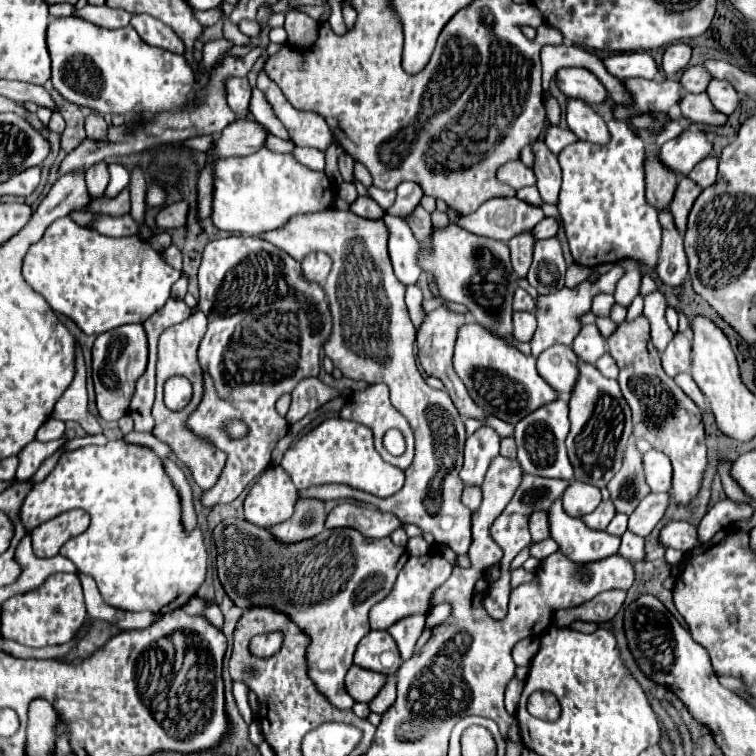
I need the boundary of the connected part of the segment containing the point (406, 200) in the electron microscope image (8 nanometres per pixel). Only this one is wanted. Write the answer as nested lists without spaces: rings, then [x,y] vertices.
[[[400,183],[398,185],[398,197],[394,201],[394,205],[388,209],[390,215],[394,217],[402,217],[406,219],[408,215],[412,215],[412,211],[420,205],[420,199],[422,199],[422,189],[416,185],[416,183]]]

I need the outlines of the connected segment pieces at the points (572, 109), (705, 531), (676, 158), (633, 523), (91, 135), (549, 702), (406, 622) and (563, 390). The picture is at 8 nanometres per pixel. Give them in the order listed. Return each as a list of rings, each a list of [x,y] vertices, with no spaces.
[[[572,99],[568,103],[568,111],[566,111],[566,121],[570,131],[582,139],[582,141],[590,141],[596,145],[606,145],[610,143],[610,131],[604,123],[604,119],[600,115],[596,115],[590,105],[586,105],[580,99]]]
[[[728,497],[720,499],[720,501],[716,501],[708,509],[708,513],[704,515],[704,519],[700,521],[700,525],[698,525],[700,539],[708,541],[718,529],[728,527],[728,523],[734,521],[734,519],[748,521],[752,517],[752,513],[754,513],[754,509],[746,501],[734,501],[734,499],[728,499]]]
[[[686,131],[678,139],[664,143],[658,151],[658,159],[664,167],[678,175],[688,175],[696,163],[708,157],[712,151],[706,133],[702,131]]]
[[[648,493],[640,505],[634,509],[628,521],[628,529],[634,531],[640,537],[646,537],[652,533],[656,523],[664,517],[666,509],[670,505],[670,495],[668,493]]]
[[[92,113],[90,117],[86,117],[86,135],[88,135],[88,139],[104,141],[106,139],[106,131],[108,131],[108,125],[98,113]]]
[[[536,691],[528,699],[529,713],[542,721],[556,721],[560,717],[561,707],[558,699],[549,692]]]
[[[408,615],[386,629],[394,637],[404,661],[412,657],[414,645],[424,629],[424,621],[426,621],[426,615]]]
[[[552,345],[538,357],[538,373],[560,395],[568,395],[574,379],[578,379],[578,357],[568,345]]]

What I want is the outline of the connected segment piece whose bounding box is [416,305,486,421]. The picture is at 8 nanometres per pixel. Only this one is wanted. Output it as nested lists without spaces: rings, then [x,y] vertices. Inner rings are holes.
[[[438,307],[436,311],[428,313],[426,319],[422,321],[422,325],[418,327],[418,333],[416,333],[416,345],[418,345],[418,357],[420,357],[420,365],[422,369],[426,371],[426,375],[430,377],[438,377],[444,387],[448,389],[458,413],[462,417],[472,417],[472,419],[480,419],[484,421],[486,419],[486,413],[470,399],[464,383],[458,379],[458,375],[454,373],[454,367],[452,367],[452,355],[454,355],[454,343],[456,343],[456,337],[458,337],[458,329],[466,323],[466,315],[462,313],[454,313],[450,311],[448,307]]]

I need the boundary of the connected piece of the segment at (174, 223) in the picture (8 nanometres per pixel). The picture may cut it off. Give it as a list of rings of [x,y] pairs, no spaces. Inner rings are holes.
[[[178,201],[178,203],[166,205],[156,215],[156,227],[158,229],[184,227],[186,225],[186,213],[188,213],[188,203],[186,201]]]

